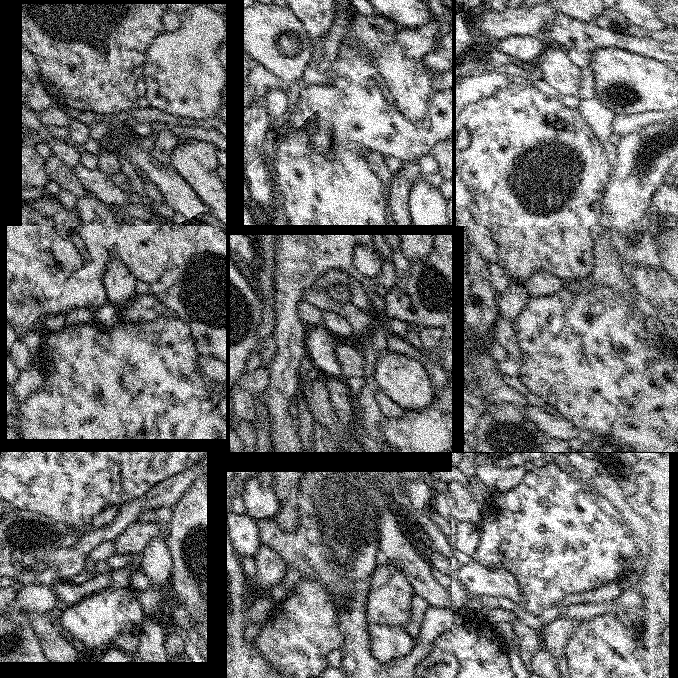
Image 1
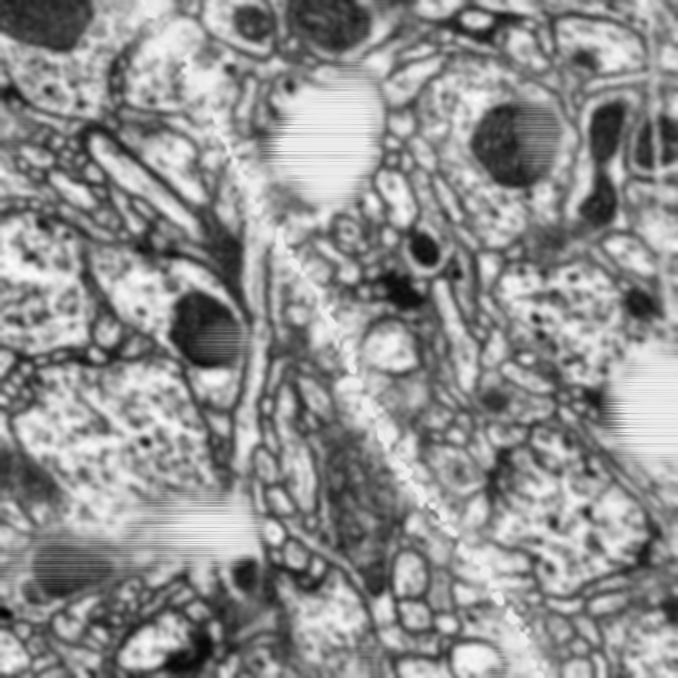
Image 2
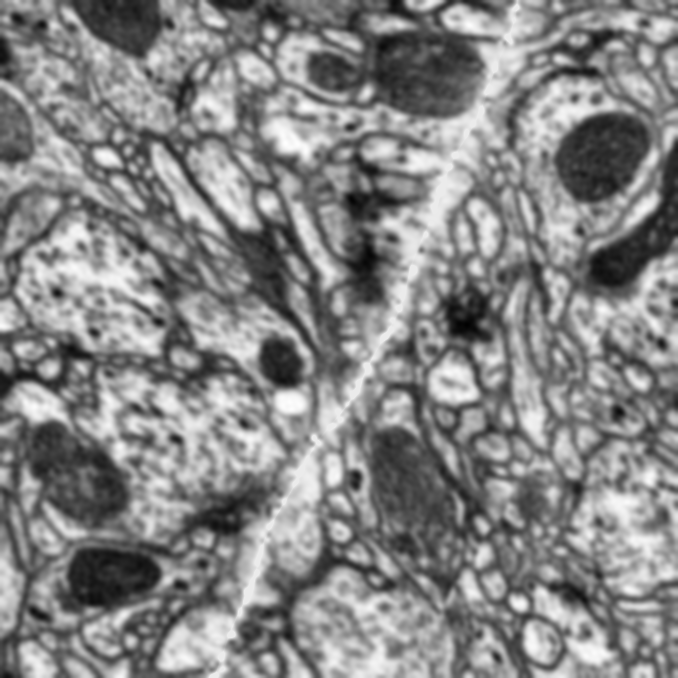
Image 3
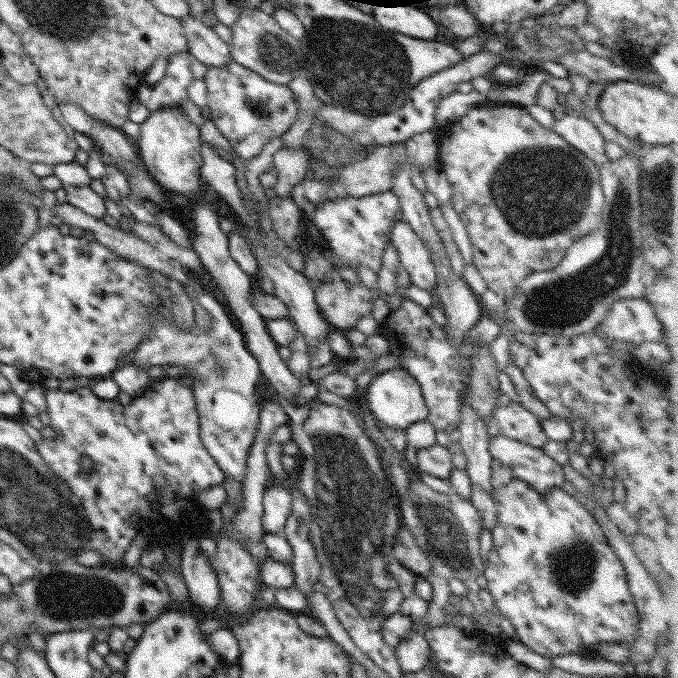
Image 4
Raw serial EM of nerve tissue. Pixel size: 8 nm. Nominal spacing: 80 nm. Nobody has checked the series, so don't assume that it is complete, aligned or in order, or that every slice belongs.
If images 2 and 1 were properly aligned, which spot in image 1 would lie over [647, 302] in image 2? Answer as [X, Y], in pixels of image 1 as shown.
[672, 351]

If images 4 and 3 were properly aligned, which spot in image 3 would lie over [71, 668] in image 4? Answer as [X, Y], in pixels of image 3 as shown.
[105, 651]

